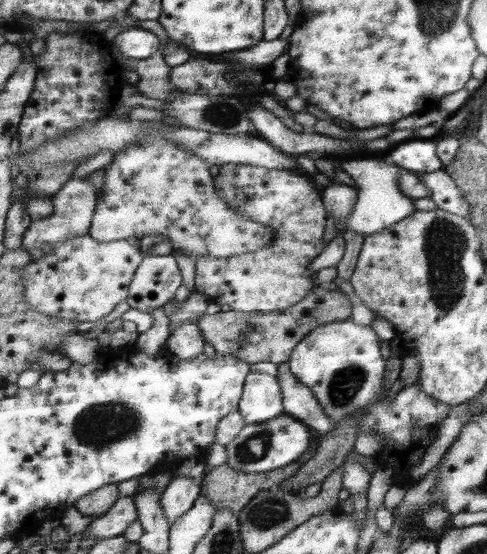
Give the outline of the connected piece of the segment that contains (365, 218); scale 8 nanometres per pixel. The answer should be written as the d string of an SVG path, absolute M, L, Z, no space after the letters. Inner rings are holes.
M371 156L356 158L355 160L334 161L358 186L357 203L353 206L353 211L346 221L346 230L364 235L377 233L380 229L397 223L403 217L411 215L415 211L410 197L401 195L398 190L396 177L400 169L388 162L386 159L378 161Z

